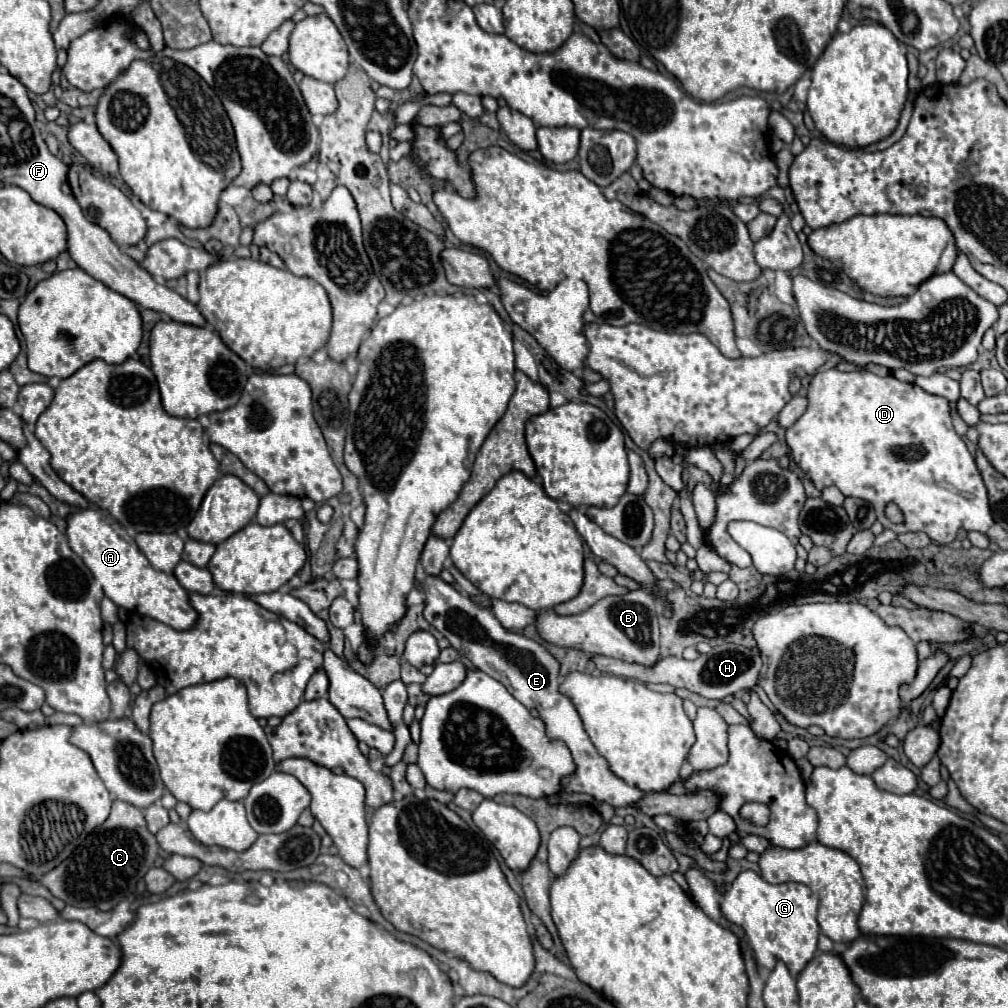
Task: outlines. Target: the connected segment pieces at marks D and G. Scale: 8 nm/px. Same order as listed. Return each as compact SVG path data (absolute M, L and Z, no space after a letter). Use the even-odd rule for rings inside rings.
M835 368L817 372L807 386L807 410L787 428L785 442L793 462L809 476L817 490L837 486L843 496L855 496L875 506L877 520L897 534L925 532L935 544L955 540L959 528L987 532L993 524L987 490L977 464L965 442L957 436L947 398L927 394L915 384L899 382L895 376L875 376L871 372L839 372ZM893 502L903 512L903 522L893 524L885 516L885 506Z
M747 870L741 872L723 894L721 912L731 924L745 930L757 964L767 972L771 972L777 960L783 960L791 976L797 978L817 950L817 896L805 884L769 884L759 874Z

